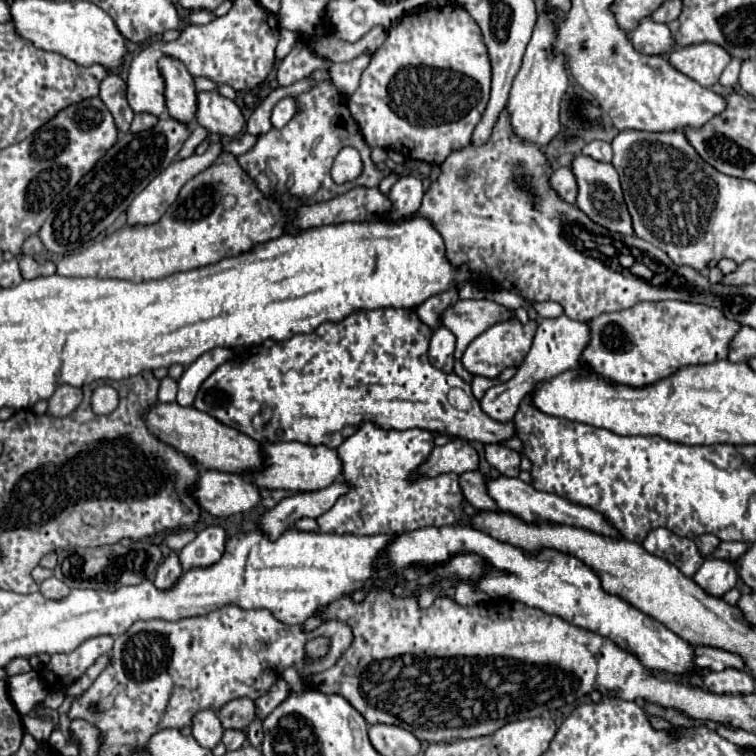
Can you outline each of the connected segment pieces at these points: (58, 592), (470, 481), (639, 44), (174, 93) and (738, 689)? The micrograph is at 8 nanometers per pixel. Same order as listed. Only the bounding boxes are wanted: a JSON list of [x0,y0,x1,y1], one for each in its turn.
[[39,577,69,599],[459,471,497,511],[631,19,673,55],[161,59,197,123],[703,669,755,695]]

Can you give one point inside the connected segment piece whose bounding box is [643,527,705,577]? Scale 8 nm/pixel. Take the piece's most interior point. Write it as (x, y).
(680, 551)

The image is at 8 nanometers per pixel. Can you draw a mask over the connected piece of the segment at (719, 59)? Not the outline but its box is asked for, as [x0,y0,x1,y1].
[669,43,731,87]

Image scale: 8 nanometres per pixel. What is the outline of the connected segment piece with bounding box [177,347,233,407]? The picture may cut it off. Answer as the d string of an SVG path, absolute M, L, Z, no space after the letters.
M215 347L211 351L207 351L205 355L201 355L197 361L193 361L181 375L181 379L177 381L179 391L177 391L177 403L183 407L193 405L193 399L203 383L203 379L207 379L207 375L211 375L211 371L215 371L215 367L219 367L219 363L225 363L229 357L233 355L231 349L225 347Z

